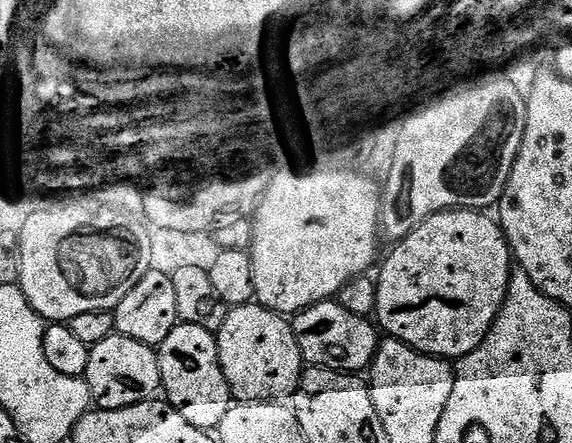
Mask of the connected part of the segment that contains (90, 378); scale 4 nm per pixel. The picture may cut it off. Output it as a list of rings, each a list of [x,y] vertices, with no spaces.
[[[118,332],[91,346],[90,363],[86,363],[84,382],[90,387],[93,406],[101,409],[125,409],[151,401],[161,392],[160,355],[153,346],[126,339]]]

